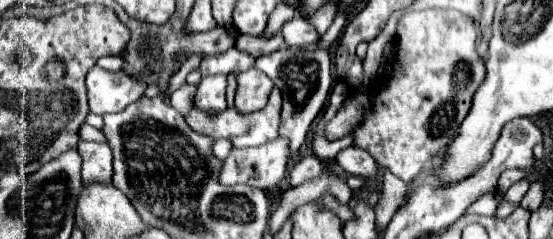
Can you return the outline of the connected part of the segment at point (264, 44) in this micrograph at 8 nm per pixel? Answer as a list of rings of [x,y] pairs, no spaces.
[[[276,34],[272,38],[258,38],[258,36],[240,36],[236,40],[236,48],[242,50],[242,52],[248,52],[250,56],[258,58],[258,56],[264,56],[264,54],[270,54],[274,50],[280,50],[284,44],[282,36]]]

